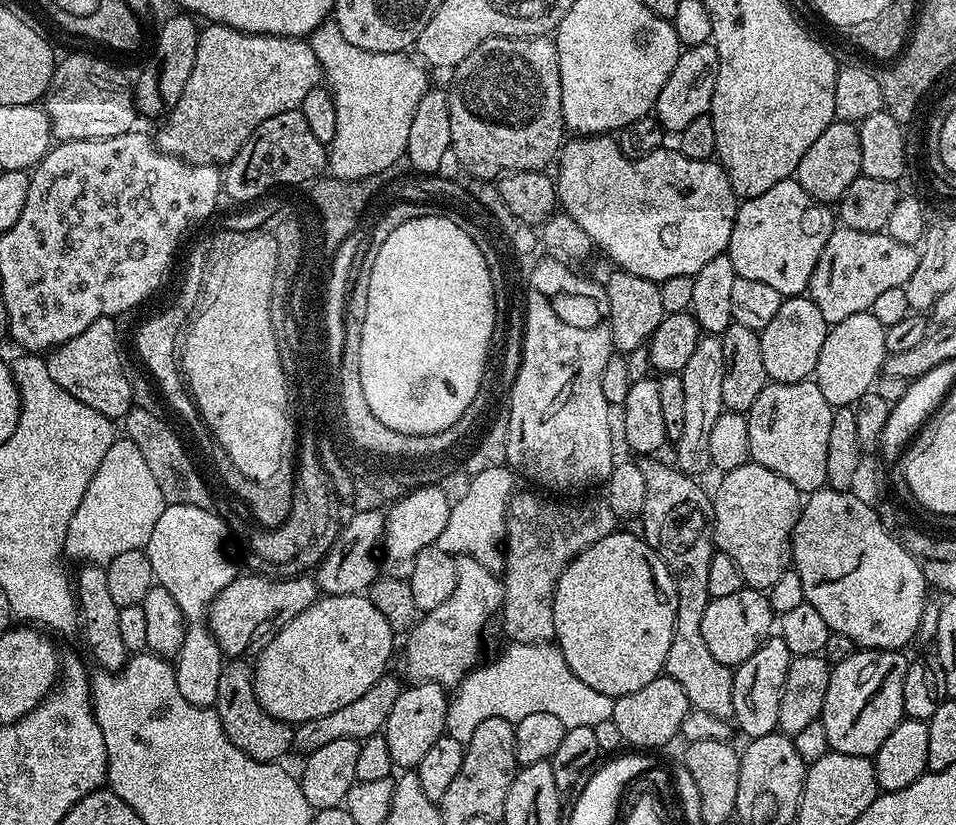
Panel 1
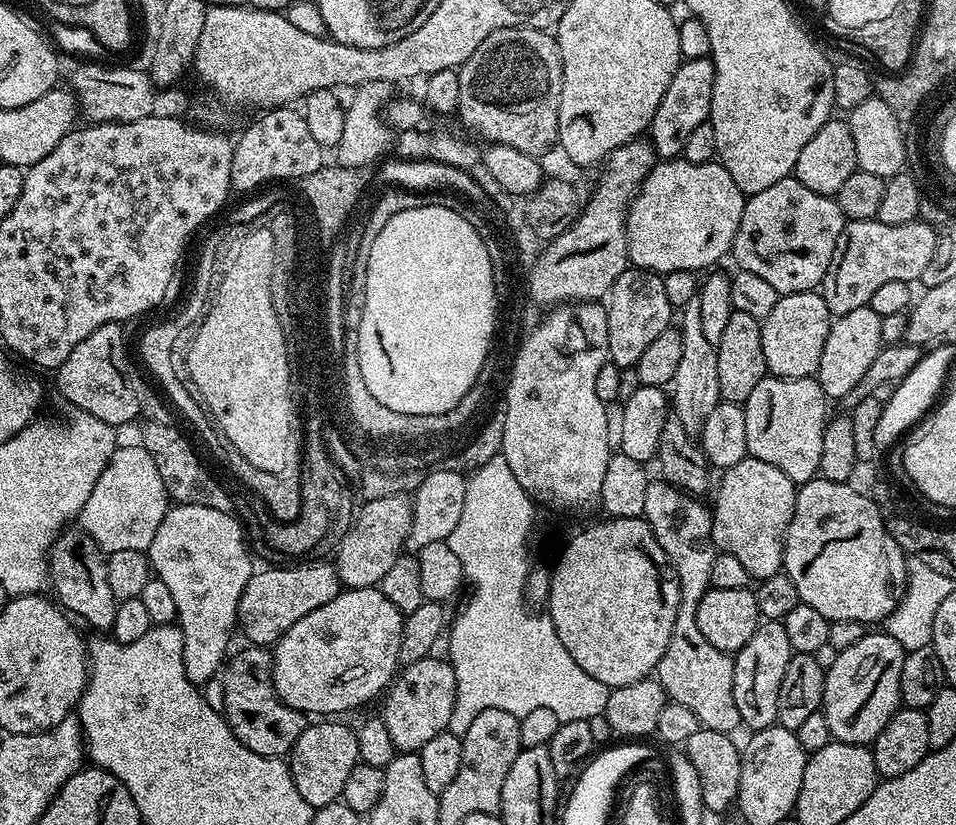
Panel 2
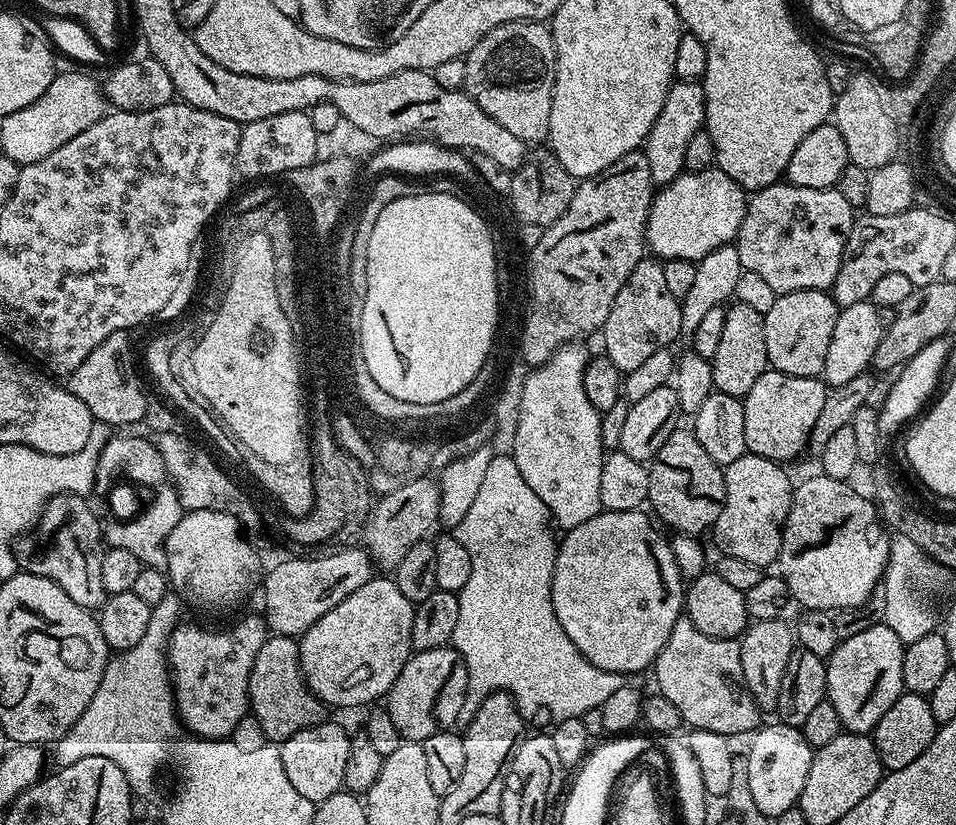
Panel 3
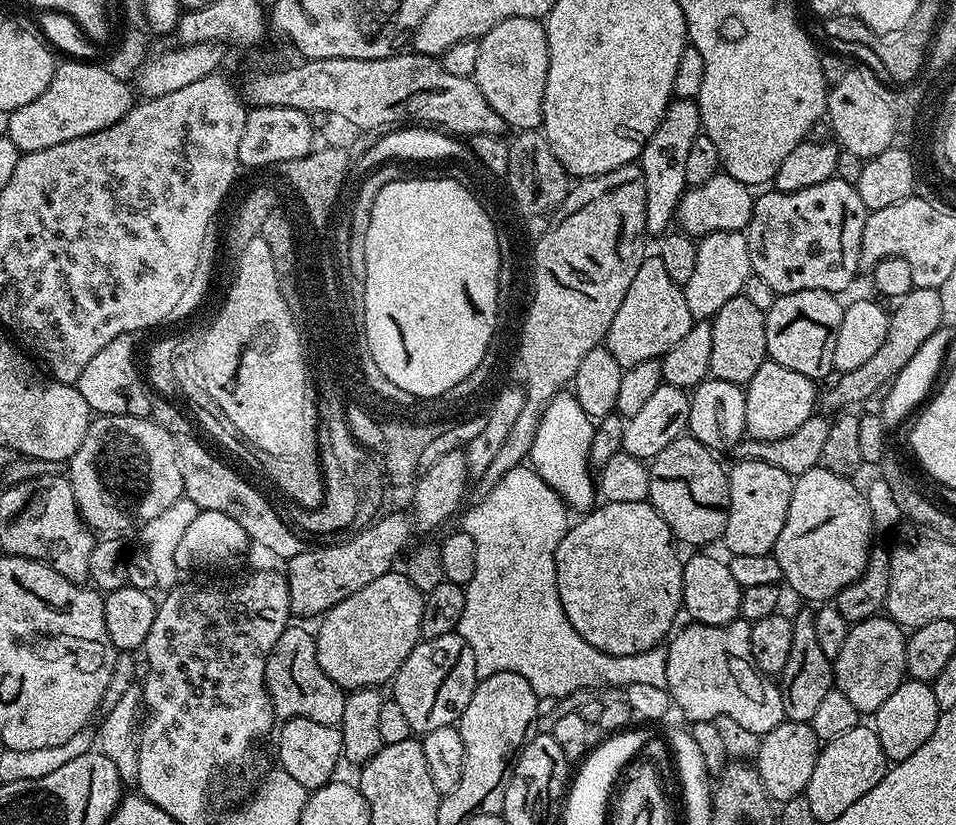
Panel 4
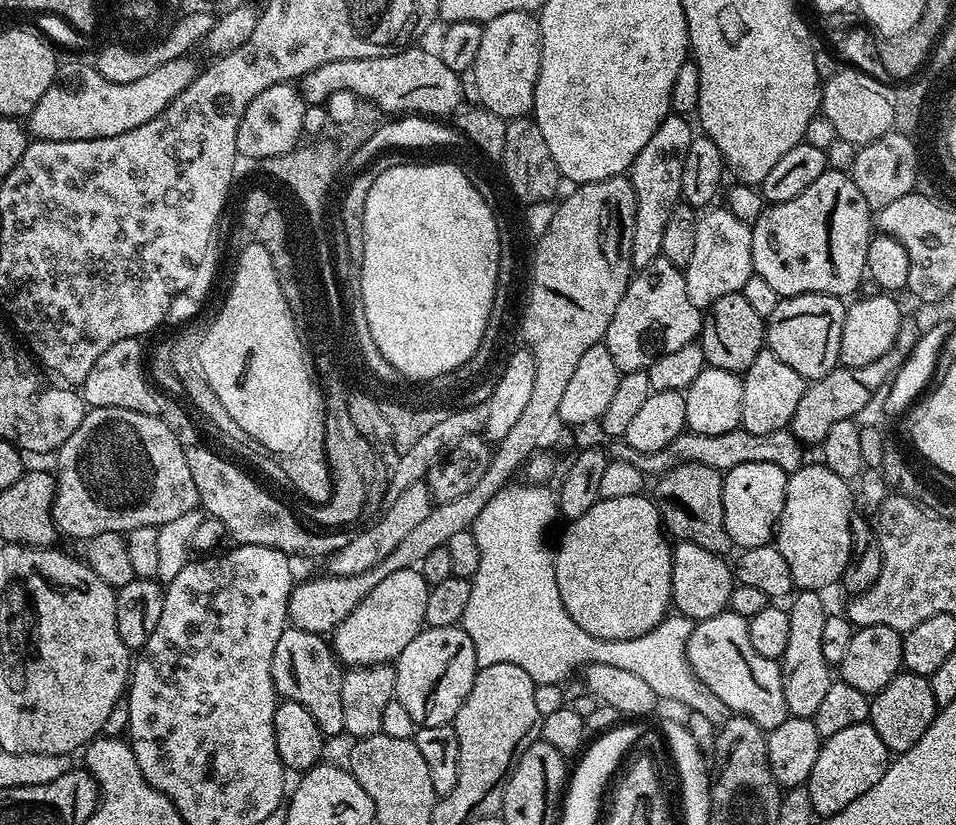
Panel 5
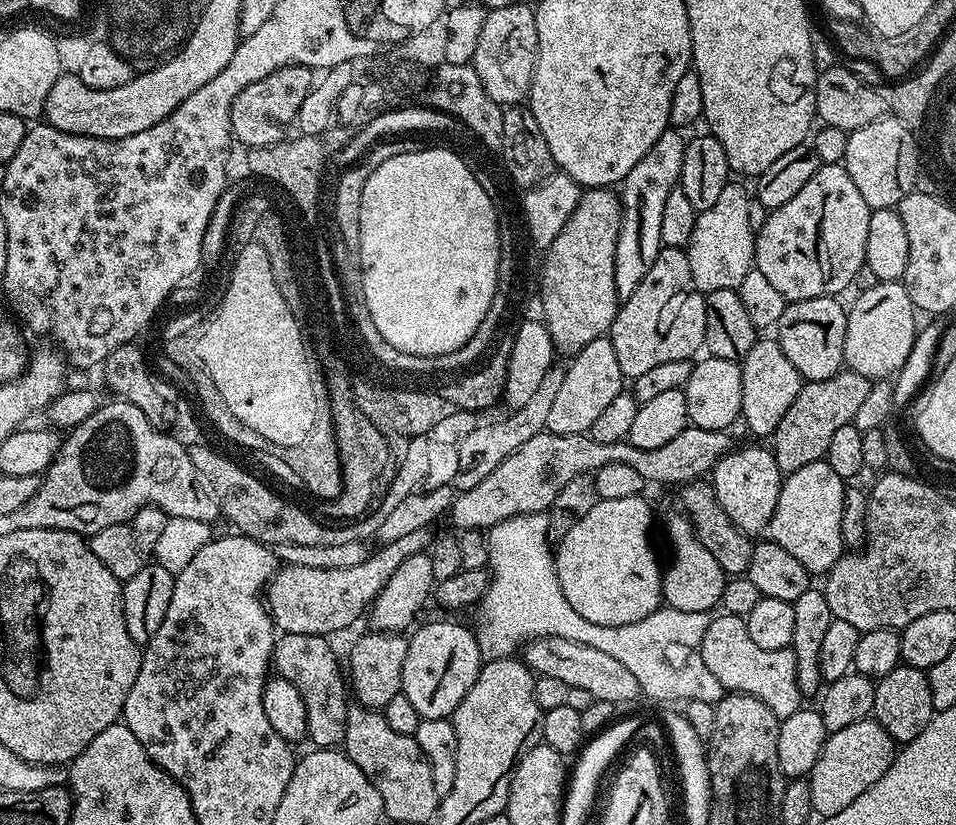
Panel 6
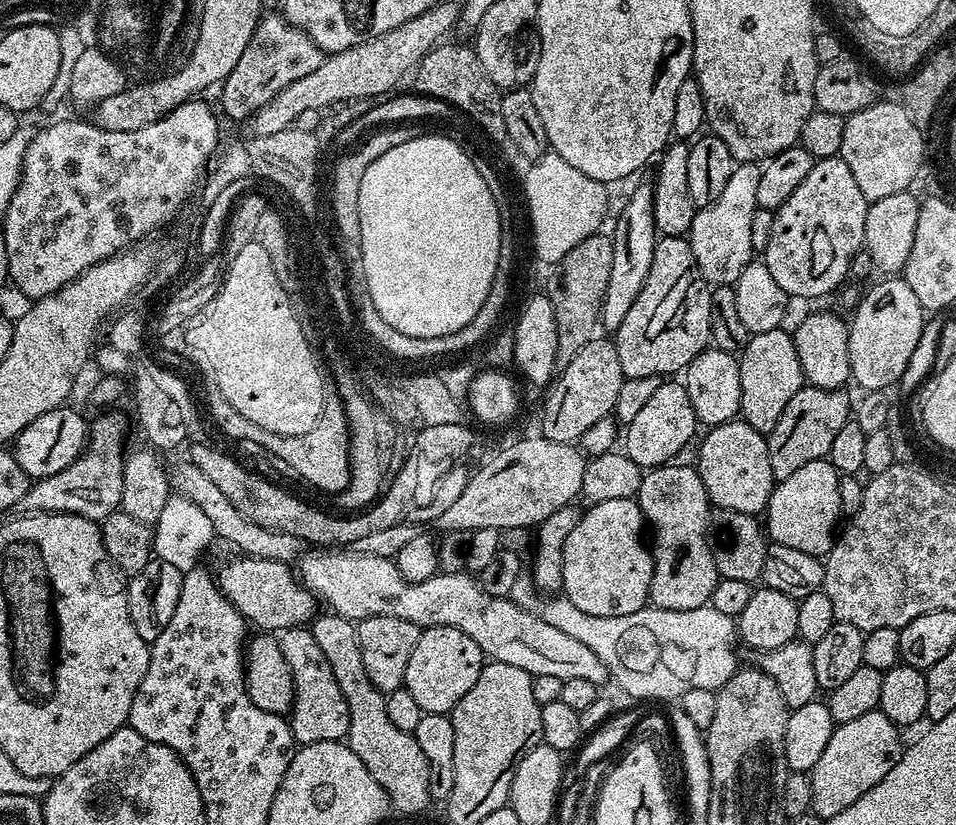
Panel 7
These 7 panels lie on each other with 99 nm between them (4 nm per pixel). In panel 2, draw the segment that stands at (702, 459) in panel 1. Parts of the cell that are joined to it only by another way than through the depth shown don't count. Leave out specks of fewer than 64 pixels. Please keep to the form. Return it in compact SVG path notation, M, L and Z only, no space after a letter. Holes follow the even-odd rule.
M696 299L683 308L681 316L684 317L678 320L678 327L682 334L682 358L670 385L670 408L678 422L682 422L686 434L696 438L699 437L702 426L706 426L710 410L721 403L718 390L718 354L716 345L706 339L706 334L702 334L702 317L698 315Z

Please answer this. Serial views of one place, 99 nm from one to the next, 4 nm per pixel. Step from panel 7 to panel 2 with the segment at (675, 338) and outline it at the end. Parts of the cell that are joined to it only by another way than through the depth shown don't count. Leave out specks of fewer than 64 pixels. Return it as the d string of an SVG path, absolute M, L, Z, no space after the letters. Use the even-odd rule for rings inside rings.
M629 266L610 286L606 297L606 342L608 358L620 369L635 368L638 358L650 347L650 342L662 334L672 323L674 309L666 298L666 286L659 272L647 272L644 268Z

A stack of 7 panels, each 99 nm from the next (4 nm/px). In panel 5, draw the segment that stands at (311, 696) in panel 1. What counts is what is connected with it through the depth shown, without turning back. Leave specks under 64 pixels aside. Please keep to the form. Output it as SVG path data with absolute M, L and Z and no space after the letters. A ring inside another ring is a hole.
M416 568L394 570L390 578L382 578L382 582L378 582L378 586L374 586L374 590L370 590L370 594L366 594L360 605L331 633L330 643L341 665L363 666L396 661L425 627L429 587L426 578Z

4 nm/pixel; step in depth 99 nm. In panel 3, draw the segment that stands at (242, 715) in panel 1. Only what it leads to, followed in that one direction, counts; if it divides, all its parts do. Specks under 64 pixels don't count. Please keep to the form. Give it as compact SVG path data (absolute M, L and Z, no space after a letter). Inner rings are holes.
M269 635L262 650L258 650L254 666L250 666L248 707L251 719L256 719L257 726L272 742L283 742L298 734L298 730L325 723L326 706L304 683L304 675L300 673L300 645L293 637Z

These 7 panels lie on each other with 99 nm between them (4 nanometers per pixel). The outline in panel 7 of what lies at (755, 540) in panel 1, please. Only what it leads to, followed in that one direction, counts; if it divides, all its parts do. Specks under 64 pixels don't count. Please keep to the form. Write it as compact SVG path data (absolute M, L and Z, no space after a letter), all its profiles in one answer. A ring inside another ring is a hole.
M742 418L725 424L713 424L699 441L700 457L694 461L696 472L706 486L706 494L713 505L716 504L728 514L759 517L770 502L774 487L770 470L770 454L765 433L754 430Z

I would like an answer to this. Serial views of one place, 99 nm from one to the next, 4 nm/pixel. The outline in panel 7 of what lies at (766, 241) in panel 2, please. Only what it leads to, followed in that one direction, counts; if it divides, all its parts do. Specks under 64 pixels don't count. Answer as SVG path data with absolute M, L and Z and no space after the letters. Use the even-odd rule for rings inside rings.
M839 156L816 160L813 163L810 174L806 174L806 179L802 181L802 186L798 186L798 190L794 190L794 194L790 194L790 198L786 198L786 202L782 202L782 206L775 209L774 231L770 233L770 242L766 242L766 250L762 254L762 263L766 266L766 270L770 270L770 275L777 280L778 286L782 286L782 290L789 298L796 298L796 296L828 296L844 279L849 279L854 254L858 254L864 247L866 210L869 203L870 201L862 194L862 190L858 190L858 182L854 182L854 174L850 174L850 166L846 166L846 162L840 159Z

